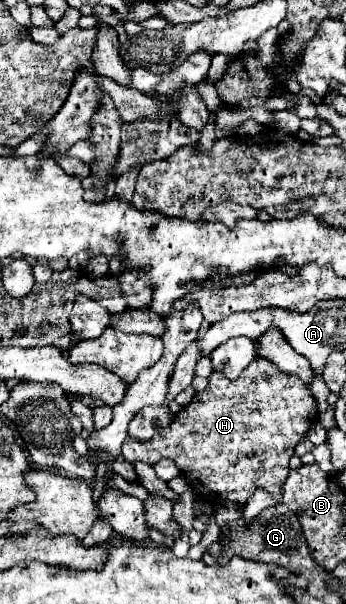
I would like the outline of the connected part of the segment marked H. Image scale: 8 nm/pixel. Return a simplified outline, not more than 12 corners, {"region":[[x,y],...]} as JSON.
{"region":[[256,358],[128,462],[170,458],[208,502],[280,494],[318,420],[310,386]]}

